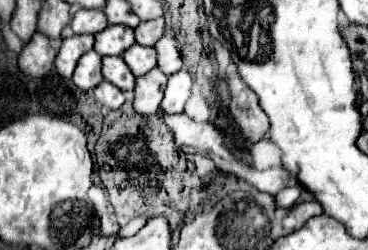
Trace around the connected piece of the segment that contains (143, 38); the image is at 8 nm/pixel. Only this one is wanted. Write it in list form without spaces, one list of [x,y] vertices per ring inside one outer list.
[[[164,18],[142,22],[136,30],[136,42],[142,46],[154,46],[164,36]]]

